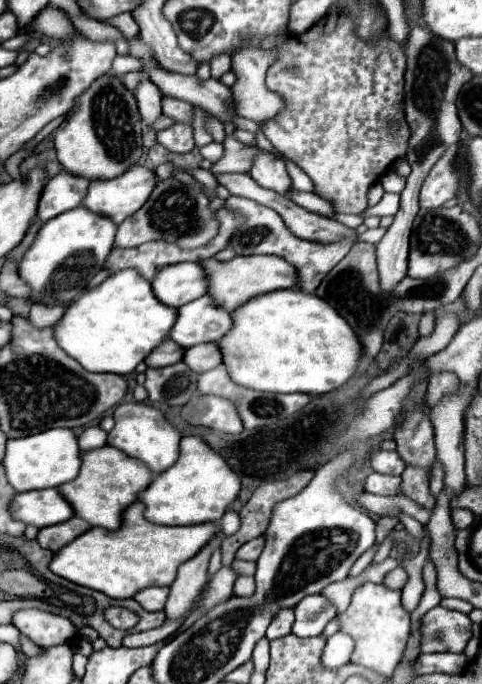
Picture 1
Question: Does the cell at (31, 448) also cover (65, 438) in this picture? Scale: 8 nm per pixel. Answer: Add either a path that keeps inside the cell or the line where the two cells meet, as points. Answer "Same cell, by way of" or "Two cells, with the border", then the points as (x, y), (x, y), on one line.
Same cell, by way of (59, 443)

